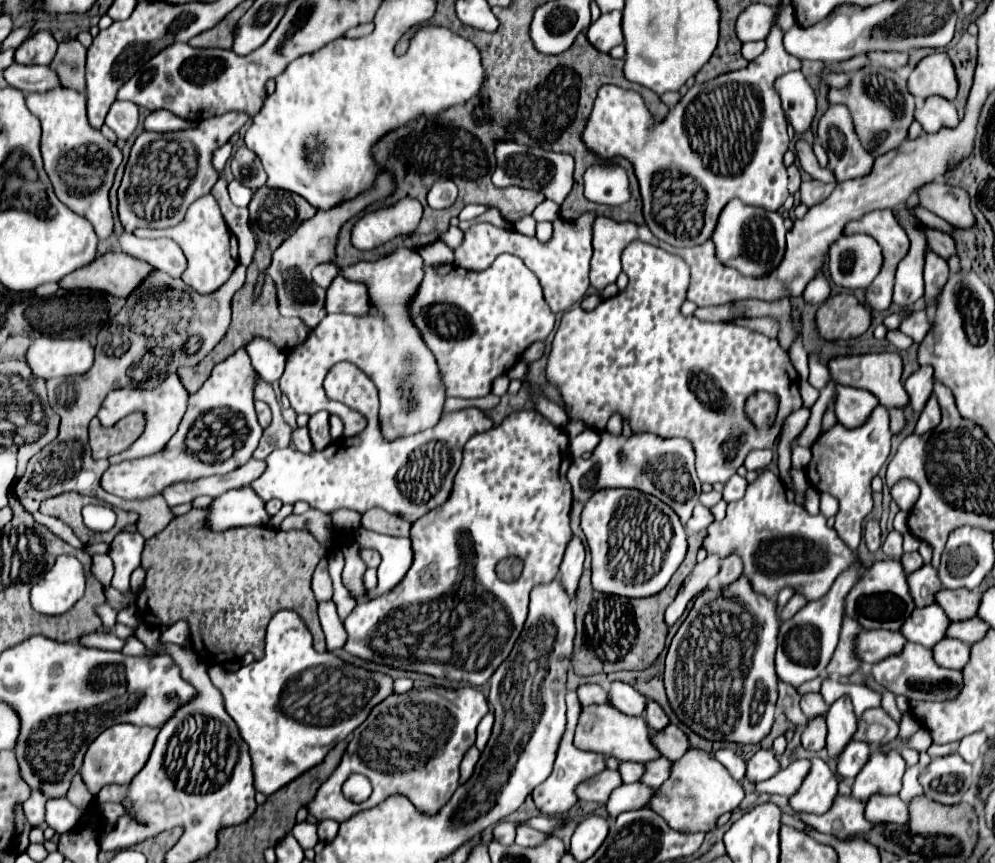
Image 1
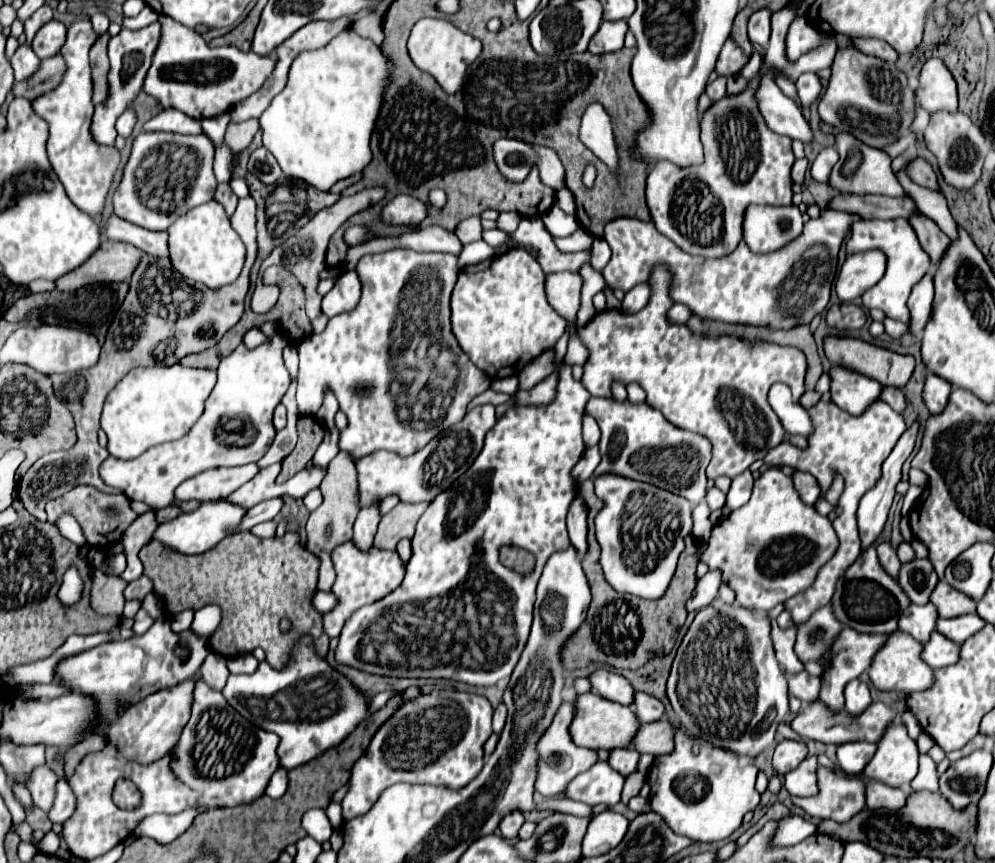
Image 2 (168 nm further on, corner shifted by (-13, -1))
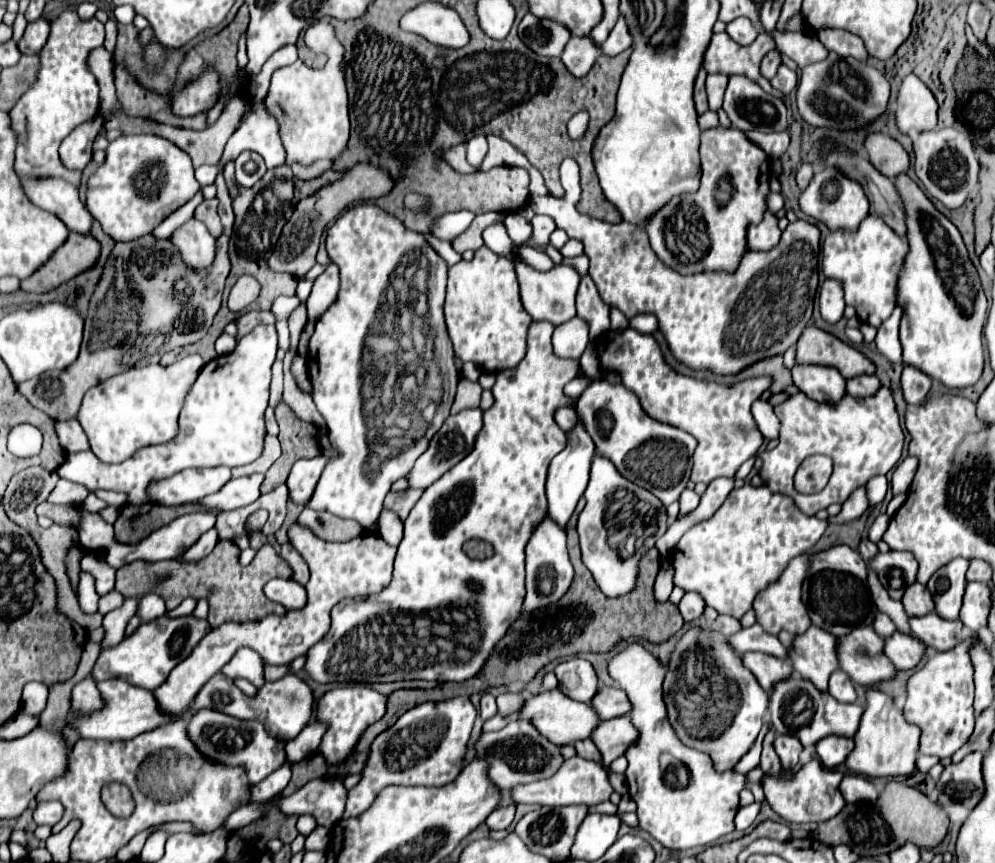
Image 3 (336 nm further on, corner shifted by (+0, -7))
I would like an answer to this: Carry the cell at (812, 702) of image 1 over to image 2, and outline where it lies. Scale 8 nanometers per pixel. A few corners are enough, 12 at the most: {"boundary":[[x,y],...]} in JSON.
{"boundary":[[807,671],[787,675],[789,693],[803,703],[819,701],[821,679]]}

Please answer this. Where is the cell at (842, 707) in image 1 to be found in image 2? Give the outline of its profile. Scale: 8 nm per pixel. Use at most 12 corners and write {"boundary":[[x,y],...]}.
{"boundary":[[853,679],[845,687],[845,709],[851,717],[871,705],[867,683]]}

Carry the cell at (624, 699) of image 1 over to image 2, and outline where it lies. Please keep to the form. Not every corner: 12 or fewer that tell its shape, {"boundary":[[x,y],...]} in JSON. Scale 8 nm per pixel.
{"boundary":[[601,669],[591,675],[595,693],[633,705],[635,689],[623,675]]}

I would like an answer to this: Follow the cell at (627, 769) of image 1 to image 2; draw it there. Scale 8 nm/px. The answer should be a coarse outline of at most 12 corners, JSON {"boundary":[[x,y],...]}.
{"boundary":[[613,749],[609,765],[623,777],[639,767],[635,749]]}

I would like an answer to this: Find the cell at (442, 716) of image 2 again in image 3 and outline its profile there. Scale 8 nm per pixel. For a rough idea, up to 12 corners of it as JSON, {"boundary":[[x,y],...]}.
{"boundary":[[470,697],[406,711],[370,749],[344,819],[388,785],[442,787],[462,769]]}

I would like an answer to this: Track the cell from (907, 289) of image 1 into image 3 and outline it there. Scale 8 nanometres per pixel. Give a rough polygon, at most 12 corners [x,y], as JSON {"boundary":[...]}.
{"boundary":[[902,309],[878,327],[874,339],[878,353],[890,363],[902,361],[898,341]]}

